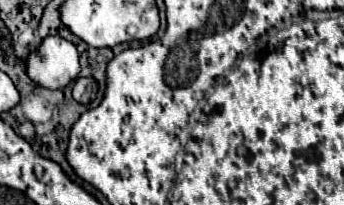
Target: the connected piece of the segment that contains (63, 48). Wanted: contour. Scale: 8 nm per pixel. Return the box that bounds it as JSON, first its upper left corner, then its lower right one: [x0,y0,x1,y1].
[25,36,81,90]

